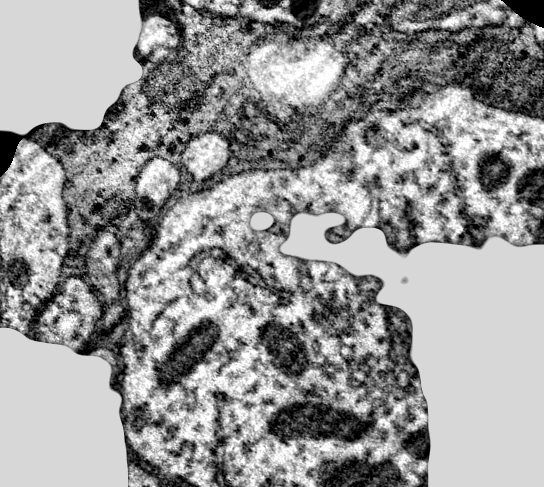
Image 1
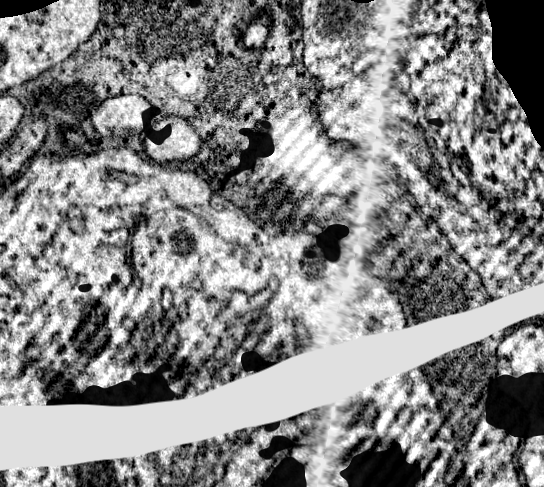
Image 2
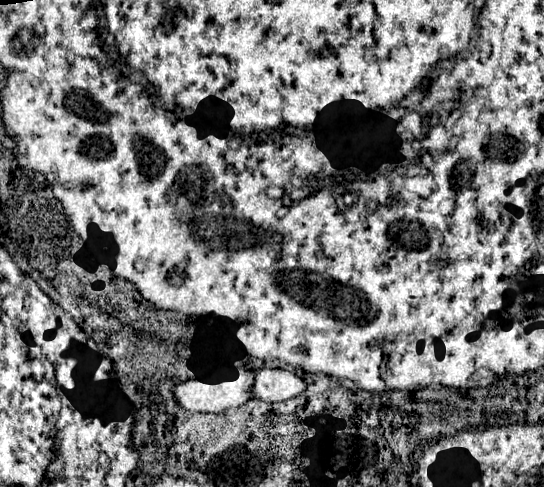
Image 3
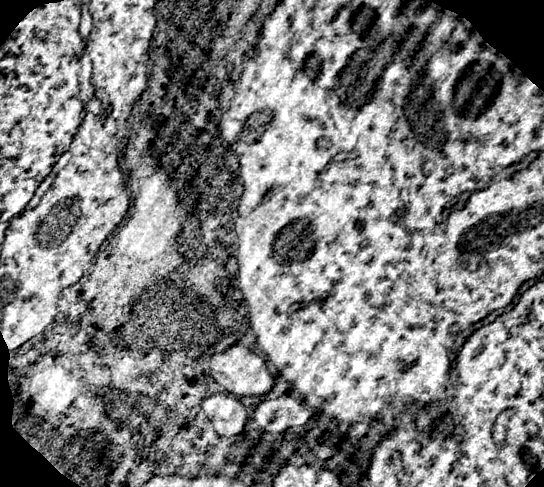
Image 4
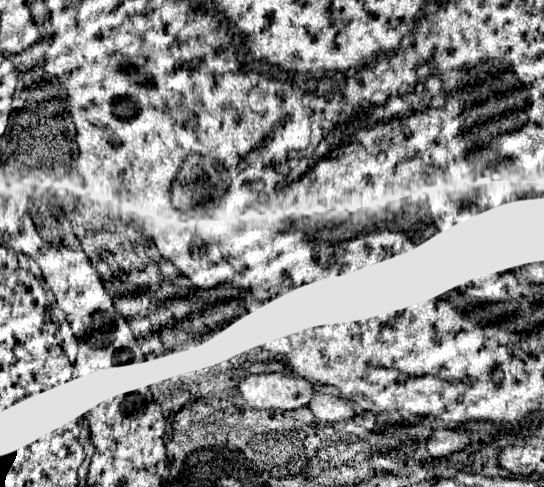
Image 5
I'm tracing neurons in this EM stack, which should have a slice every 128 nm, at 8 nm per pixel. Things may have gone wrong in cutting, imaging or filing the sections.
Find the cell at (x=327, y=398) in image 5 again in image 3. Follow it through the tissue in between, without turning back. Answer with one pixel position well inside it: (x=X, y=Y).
(x=273, y=386)

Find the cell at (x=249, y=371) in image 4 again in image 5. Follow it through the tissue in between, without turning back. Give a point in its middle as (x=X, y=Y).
(x=267, y=391)

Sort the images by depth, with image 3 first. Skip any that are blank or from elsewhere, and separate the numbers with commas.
3, 5, 1, 2, 4

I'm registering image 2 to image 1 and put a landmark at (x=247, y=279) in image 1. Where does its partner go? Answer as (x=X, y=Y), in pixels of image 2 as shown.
(x=121, y=240)

